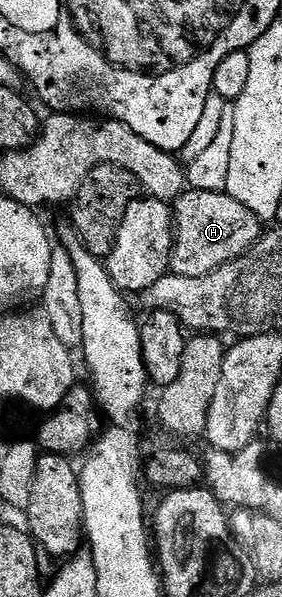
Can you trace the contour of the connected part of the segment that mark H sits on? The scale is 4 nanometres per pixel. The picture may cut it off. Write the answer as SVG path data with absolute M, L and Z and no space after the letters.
M184 191L178 200L174 201L175 208L175 245L169 248L169 268L176 276L185 278L201 278L213 270L217 270L225 262L243 256L247 250L259 241L261 222L241 202L237 202L226 192L197 192Z

